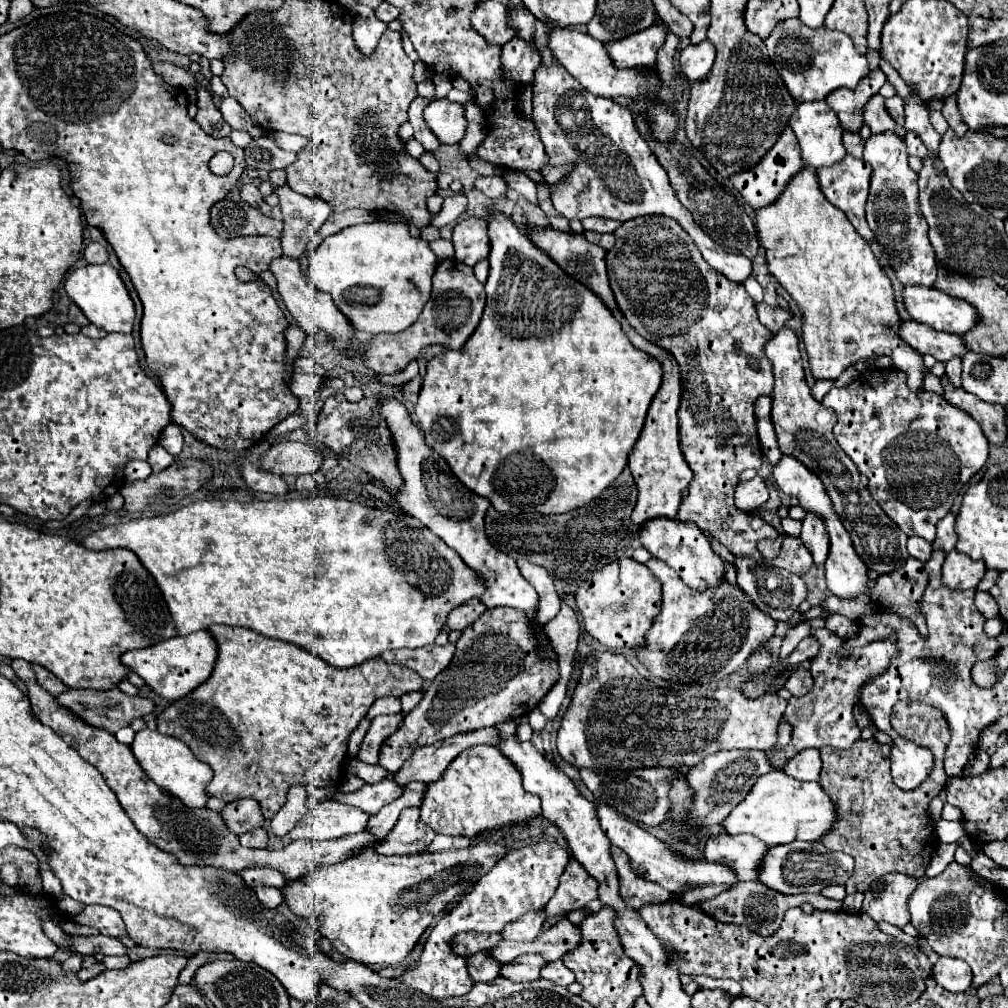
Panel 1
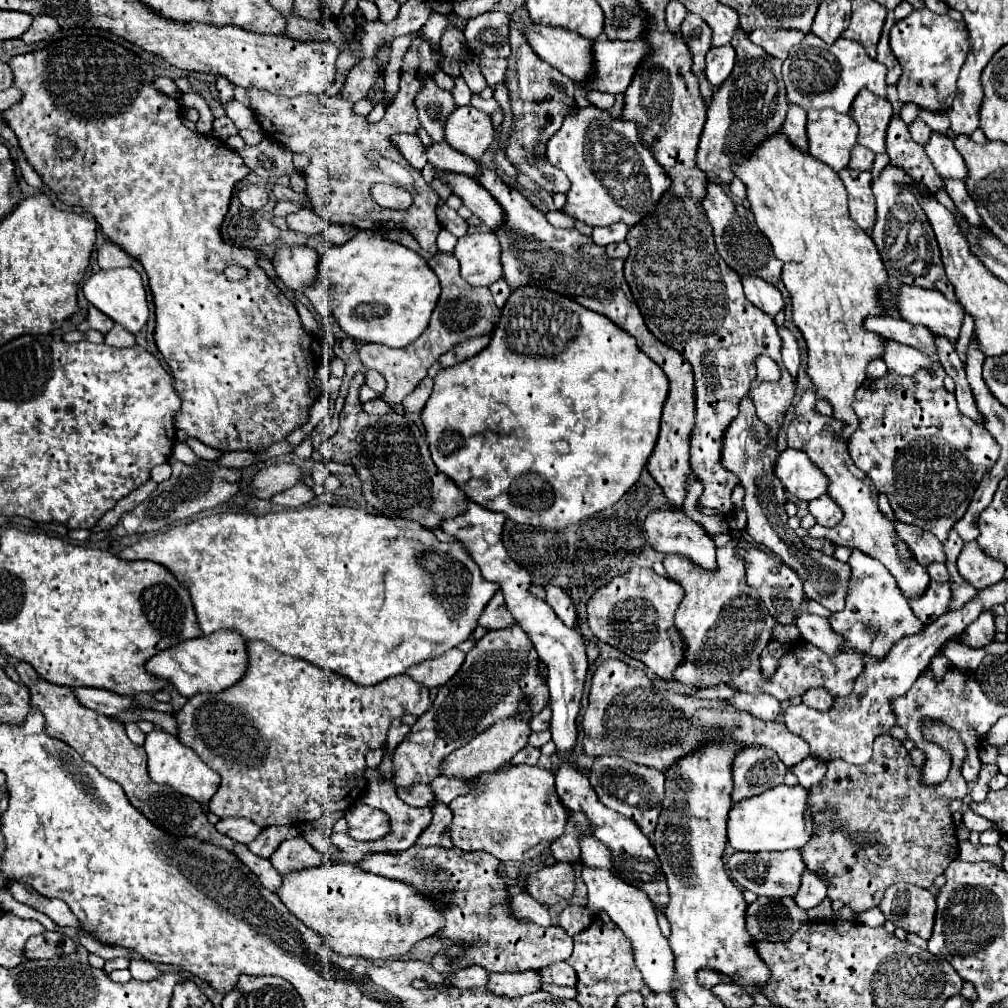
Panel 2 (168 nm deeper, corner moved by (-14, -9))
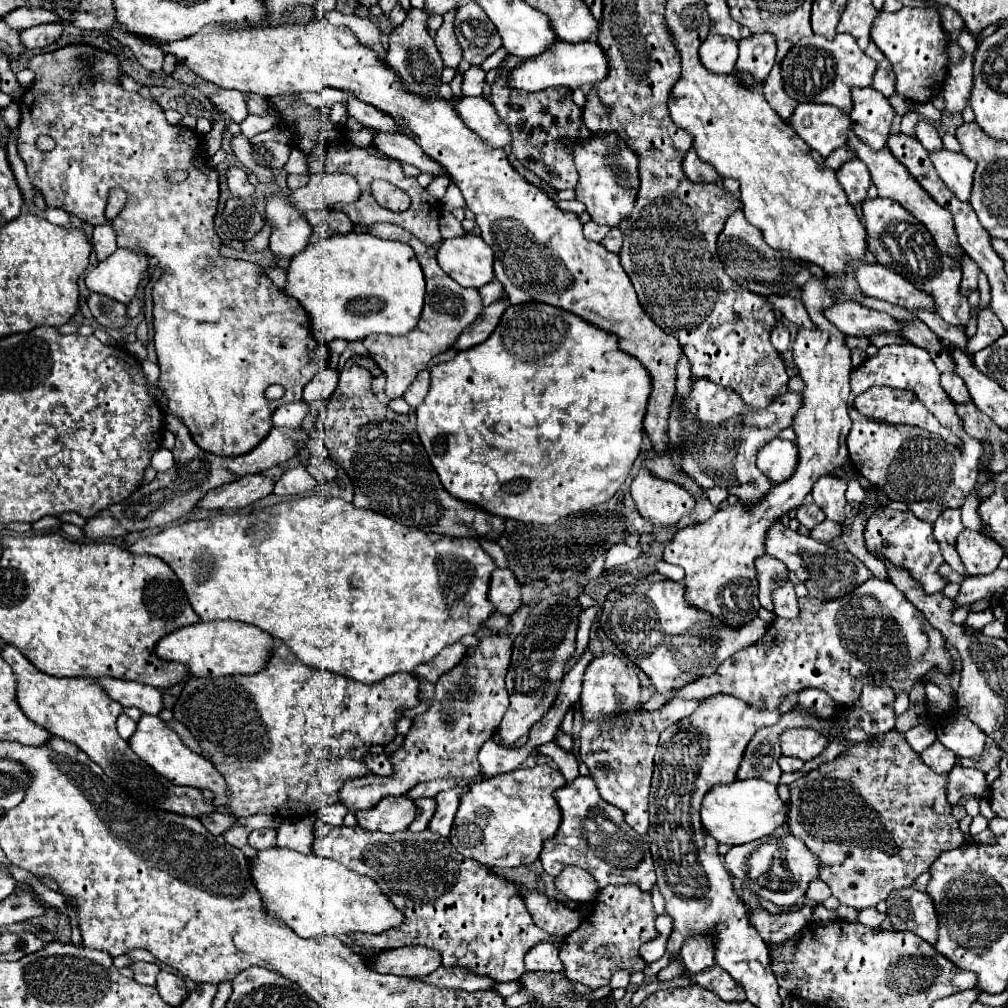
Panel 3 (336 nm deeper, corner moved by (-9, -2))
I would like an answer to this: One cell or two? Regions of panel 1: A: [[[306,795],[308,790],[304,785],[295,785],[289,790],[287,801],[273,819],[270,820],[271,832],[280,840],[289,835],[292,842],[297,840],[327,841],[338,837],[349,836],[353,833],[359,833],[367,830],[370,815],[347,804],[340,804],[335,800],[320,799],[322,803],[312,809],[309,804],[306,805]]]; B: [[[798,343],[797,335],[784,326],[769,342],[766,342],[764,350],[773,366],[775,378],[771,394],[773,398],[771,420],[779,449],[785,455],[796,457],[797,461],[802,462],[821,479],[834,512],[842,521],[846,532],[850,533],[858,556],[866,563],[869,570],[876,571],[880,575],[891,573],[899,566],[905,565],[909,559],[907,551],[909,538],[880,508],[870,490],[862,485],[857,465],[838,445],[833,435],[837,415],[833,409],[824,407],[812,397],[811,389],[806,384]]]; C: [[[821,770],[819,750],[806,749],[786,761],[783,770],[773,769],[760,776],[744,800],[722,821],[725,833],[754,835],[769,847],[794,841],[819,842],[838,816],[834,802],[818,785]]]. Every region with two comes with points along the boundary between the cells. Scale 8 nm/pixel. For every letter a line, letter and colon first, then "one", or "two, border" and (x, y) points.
A: two, border (308, 806), (306, 814), (289, 831), (289, 834)
B: one
C: two, border (783, 769), (787, 774), (799, 780), (817, 782)

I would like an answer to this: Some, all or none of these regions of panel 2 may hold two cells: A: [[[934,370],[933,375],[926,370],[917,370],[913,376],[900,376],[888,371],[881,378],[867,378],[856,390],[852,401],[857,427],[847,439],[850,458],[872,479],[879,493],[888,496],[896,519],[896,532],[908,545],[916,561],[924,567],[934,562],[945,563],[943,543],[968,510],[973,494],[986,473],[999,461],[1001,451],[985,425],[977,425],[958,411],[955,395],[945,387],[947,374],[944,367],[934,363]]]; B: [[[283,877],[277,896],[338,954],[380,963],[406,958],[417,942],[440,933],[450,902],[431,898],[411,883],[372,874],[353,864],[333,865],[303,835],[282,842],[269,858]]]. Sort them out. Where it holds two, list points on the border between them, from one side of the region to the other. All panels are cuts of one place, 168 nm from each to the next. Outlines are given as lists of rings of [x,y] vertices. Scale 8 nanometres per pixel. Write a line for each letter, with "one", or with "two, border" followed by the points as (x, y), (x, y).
A: two, border (896, 521), (917, 525), (933, 533), (943, 542)
B: two, border (325, 859), (320, 865), (299, 869), (283, 877)

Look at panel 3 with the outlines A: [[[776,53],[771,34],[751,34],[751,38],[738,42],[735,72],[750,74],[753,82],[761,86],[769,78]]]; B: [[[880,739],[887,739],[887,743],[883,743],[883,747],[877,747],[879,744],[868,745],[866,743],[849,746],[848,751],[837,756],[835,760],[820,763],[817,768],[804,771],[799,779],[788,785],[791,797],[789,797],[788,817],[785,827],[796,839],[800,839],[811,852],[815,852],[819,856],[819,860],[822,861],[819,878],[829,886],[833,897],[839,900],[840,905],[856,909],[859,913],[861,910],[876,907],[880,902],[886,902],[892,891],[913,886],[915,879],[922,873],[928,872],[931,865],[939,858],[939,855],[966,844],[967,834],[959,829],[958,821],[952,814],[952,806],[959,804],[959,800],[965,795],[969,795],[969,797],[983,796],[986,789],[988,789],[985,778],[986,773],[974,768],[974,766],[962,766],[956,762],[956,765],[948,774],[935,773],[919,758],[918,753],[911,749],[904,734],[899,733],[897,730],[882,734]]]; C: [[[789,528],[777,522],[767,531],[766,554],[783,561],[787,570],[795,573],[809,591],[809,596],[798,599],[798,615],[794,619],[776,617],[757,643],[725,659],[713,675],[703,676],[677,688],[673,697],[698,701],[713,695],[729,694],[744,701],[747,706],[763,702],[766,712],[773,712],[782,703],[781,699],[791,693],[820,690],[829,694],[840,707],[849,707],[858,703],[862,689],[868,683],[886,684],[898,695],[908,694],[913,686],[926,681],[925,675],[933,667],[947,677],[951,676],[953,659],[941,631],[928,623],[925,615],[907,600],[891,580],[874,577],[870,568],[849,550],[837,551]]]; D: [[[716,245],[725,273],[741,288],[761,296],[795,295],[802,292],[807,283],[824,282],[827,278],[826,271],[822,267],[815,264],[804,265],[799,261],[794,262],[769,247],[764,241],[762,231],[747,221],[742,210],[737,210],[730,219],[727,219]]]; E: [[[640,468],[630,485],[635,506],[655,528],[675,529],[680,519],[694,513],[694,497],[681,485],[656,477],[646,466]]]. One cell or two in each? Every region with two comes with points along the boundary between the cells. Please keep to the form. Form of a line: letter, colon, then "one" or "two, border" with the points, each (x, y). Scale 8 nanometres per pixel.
A: one
B: two, border (948, 774), (945, 793), (946, 800), (951, 806)
C: two, border (873, 577), (868, 578), (848, 594), (839, 598), (820, 599), (808, 596)
D: one
E: one

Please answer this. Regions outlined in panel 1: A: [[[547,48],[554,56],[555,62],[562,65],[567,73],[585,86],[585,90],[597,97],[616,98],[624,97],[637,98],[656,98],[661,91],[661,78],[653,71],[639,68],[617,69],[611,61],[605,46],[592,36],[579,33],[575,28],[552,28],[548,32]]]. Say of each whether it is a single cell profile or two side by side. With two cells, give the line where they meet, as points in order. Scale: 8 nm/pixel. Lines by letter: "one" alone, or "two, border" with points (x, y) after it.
A: one

